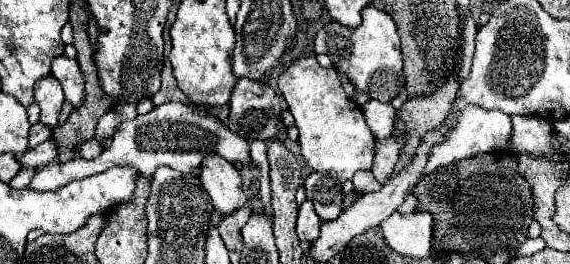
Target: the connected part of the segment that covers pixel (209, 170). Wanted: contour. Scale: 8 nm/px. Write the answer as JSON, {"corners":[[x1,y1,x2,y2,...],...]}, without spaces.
{"corners":[[207,155,201,167,201,183,211,195,213,205,221,215,231,215,247,203,239,171,219,155]]}

